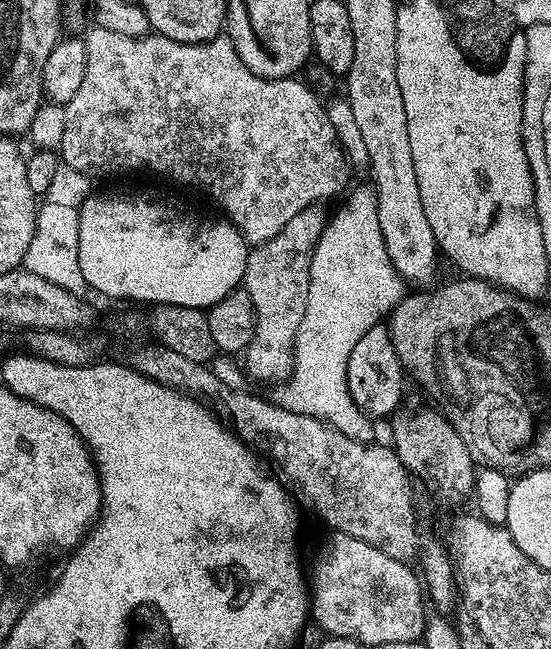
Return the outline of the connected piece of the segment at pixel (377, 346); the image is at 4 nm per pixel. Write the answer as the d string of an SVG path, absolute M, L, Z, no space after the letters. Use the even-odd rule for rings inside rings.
M384 322L366 330L366 334L362 334L361 340L350 353L350 362L346 366L350 398L366 416L388 418L401 407L400 399L404 396L406 373L404 367L396 361L398 361L398 350L394 350L394 342L388 333L388 325ZM376 360L390 360L392 364L376 364Z

